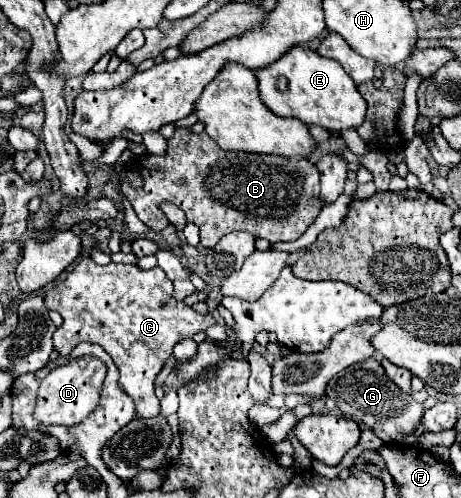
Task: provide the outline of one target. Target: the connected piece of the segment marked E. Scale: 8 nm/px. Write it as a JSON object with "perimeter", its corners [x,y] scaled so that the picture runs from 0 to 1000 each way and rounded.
{"perimeter":[[[644,92],[644,100],[627,100],[610,124],[592,124],[592,133],[557,141],[553,149],[562,157],[562,189],[570,209],[610,237],[644,237],[666,253],[692,249],[718,265],[774,257],[792,245],[796,205],[779,189],[770,165],[735,124],[696,116],[679,100]]]}

